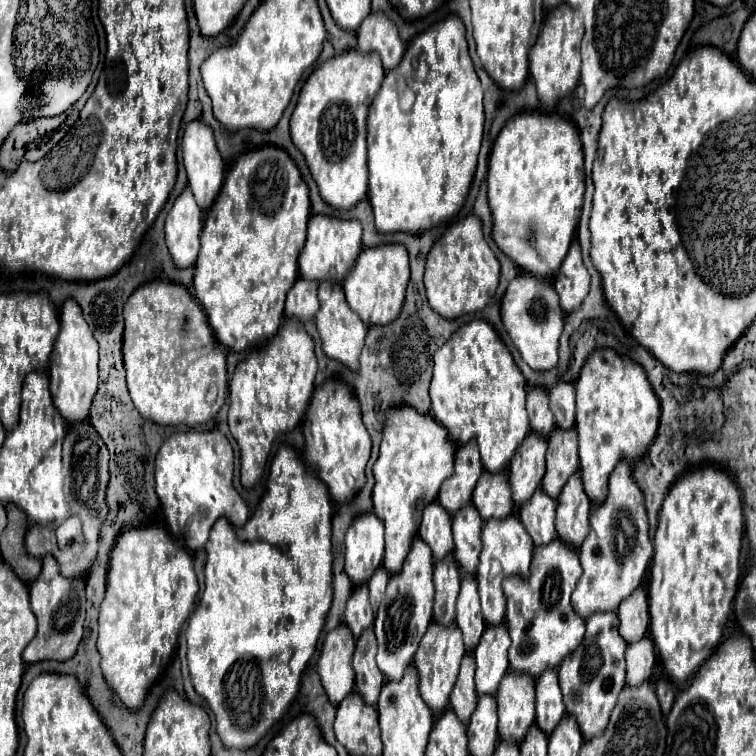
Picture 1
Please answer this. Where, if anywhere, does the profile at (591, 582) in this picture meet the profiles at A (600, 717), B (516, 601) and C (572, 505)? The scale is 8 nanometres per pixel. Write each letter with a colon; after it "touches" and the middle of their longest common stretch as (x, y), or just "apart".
A: touches (600, 611)
B: touches (575, 586)
C: touches (588, 529)

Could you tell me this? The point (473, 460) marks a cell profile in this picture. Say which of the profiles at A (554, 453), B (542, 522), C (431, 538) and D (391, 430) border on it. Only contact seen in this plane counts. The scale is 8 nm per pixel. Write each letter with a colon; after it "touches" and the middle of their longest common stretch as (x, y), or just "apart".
A: apart
B: apart
C: touches (444, 507)
D: touches (450, 475)

